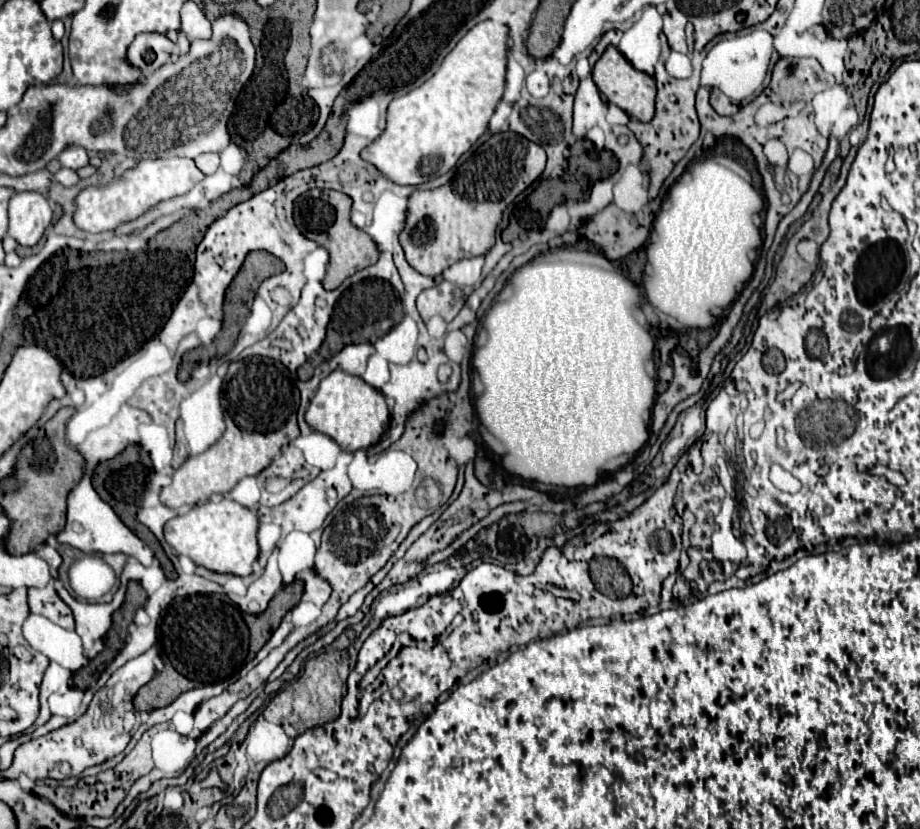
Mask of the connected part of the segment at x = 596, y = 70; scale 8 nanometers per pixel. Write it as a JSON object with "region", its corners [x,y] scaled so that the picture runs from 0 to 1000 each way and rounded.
{"region":[[[662,55],[655,68],[645,80],[645,99],[651,106],[653,113],[660,116],[660,121],[668,128],[673,128],[677,135],[682,135],[686,142],[692,142],[697,147],[705,147],[712,138],[712,97],[710,92],[690,84],[679,68],[668,55]]]}

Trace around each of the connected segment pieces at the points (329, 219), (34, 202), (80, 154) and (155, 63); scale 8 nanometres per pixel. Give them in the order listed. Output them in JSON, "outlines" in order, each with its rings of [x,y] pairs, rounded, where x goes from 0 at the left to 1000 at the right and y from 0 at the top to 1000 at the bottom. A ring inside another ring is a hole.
{"outlines":[[[[340,227],[321,241],[318,261],[321,261],[323,275],[329,280],[332,287],[340,290],[342,294],[347,294],[349,299],[353,299],[358,304],[360,314],[355,321],[355,333],[351,338],[353,350],[368,347],[373,338],[384,333],[384,328],[408,318],[412,311],[412,302],[410,302],[408,292],[397,280],[392,280],[390,275],[386,275],[382,270],[379,253],[382,253],[382,239],[377,234],[371,234],[364,229]]],[[[18,232],[10,244],[10,277],[8,282],[16,287],[23,297],[38,297],[55,268],[53,239],[45,232]]],[[[73,176],[66,186],[64,186],[64,195],[73,203],[88,203],[88,200],[95,200],[97,198],[97,188],[95,188],[95,181],[88,179],[88,176]]],[[[151,41],[138,58],[136,72],[140,80],[153,84],[160,92],[184,72],[188,55],[190,53],[177,41]]]]}

